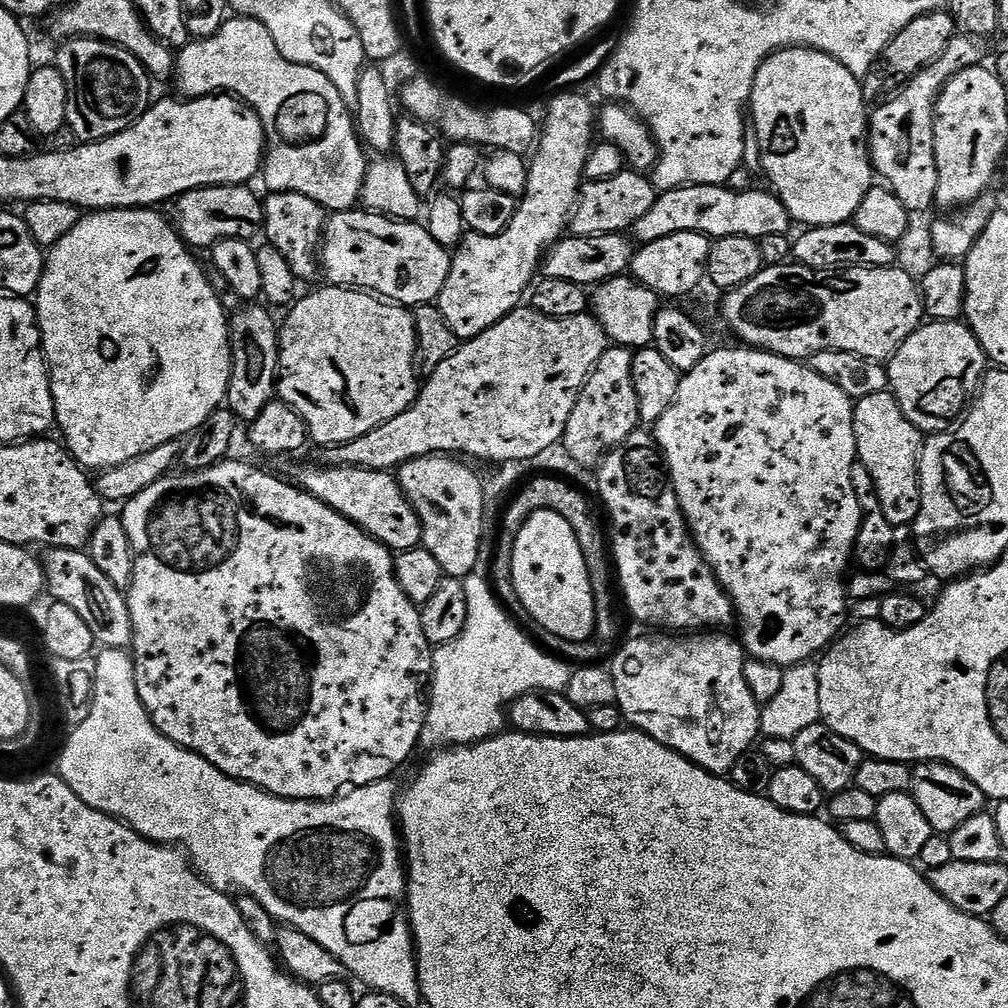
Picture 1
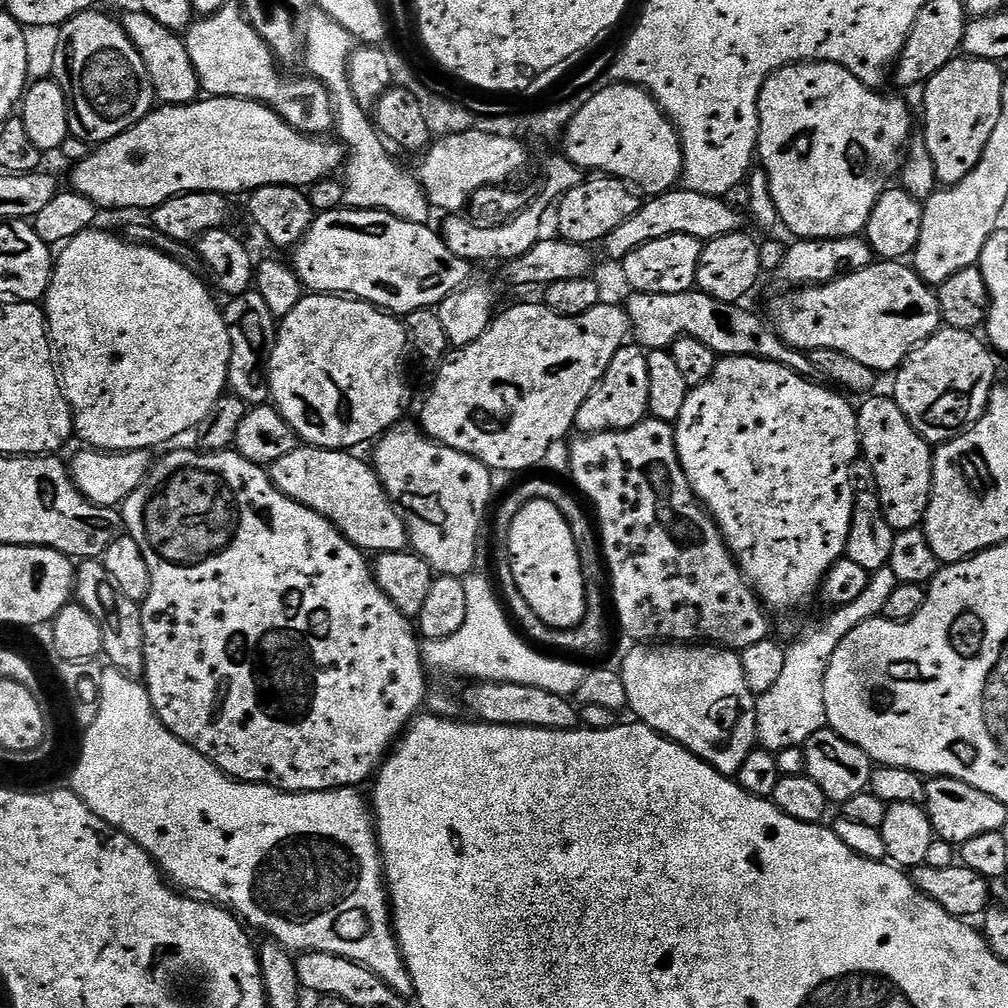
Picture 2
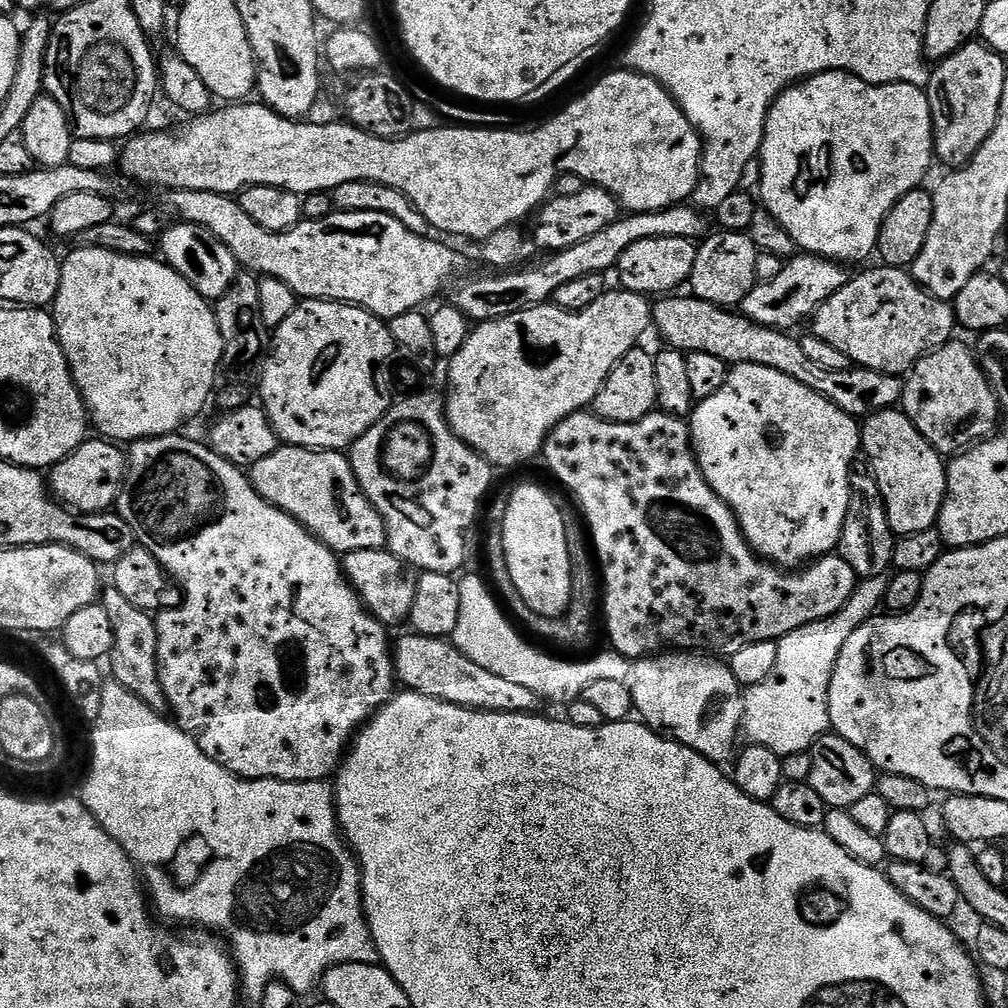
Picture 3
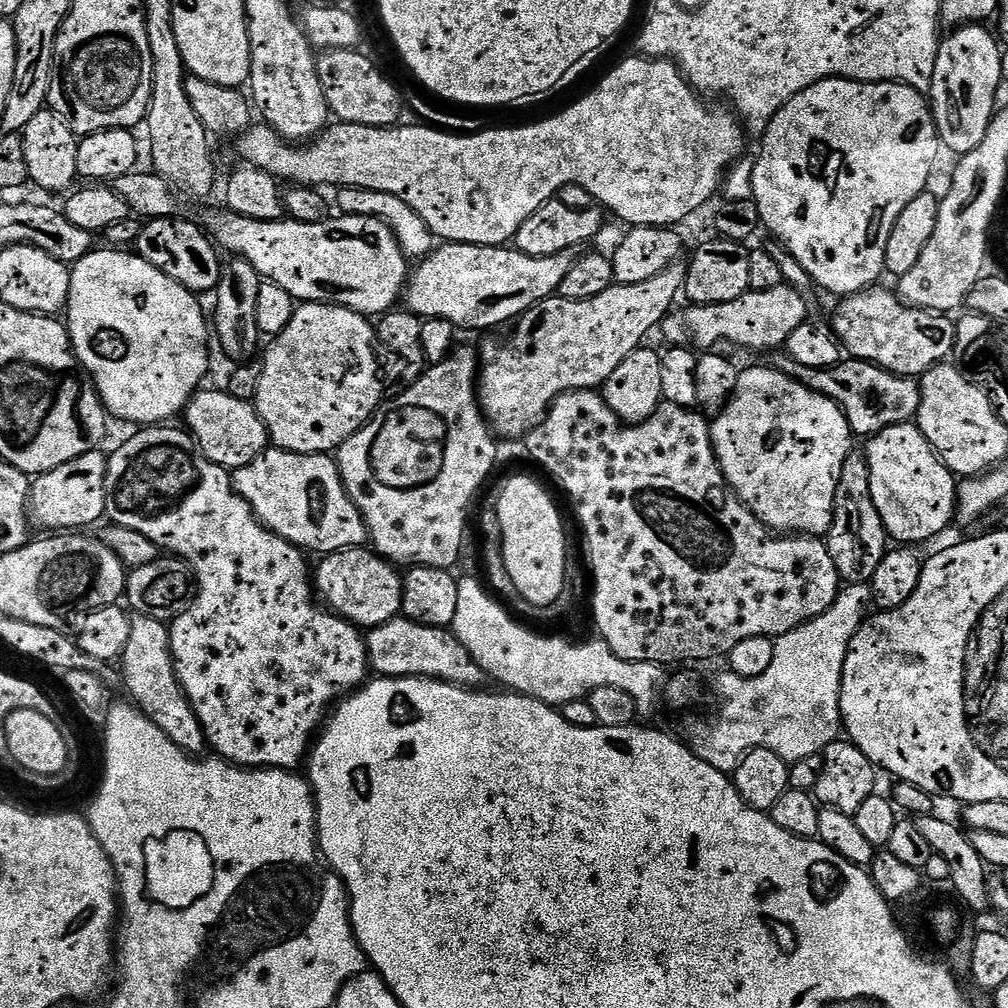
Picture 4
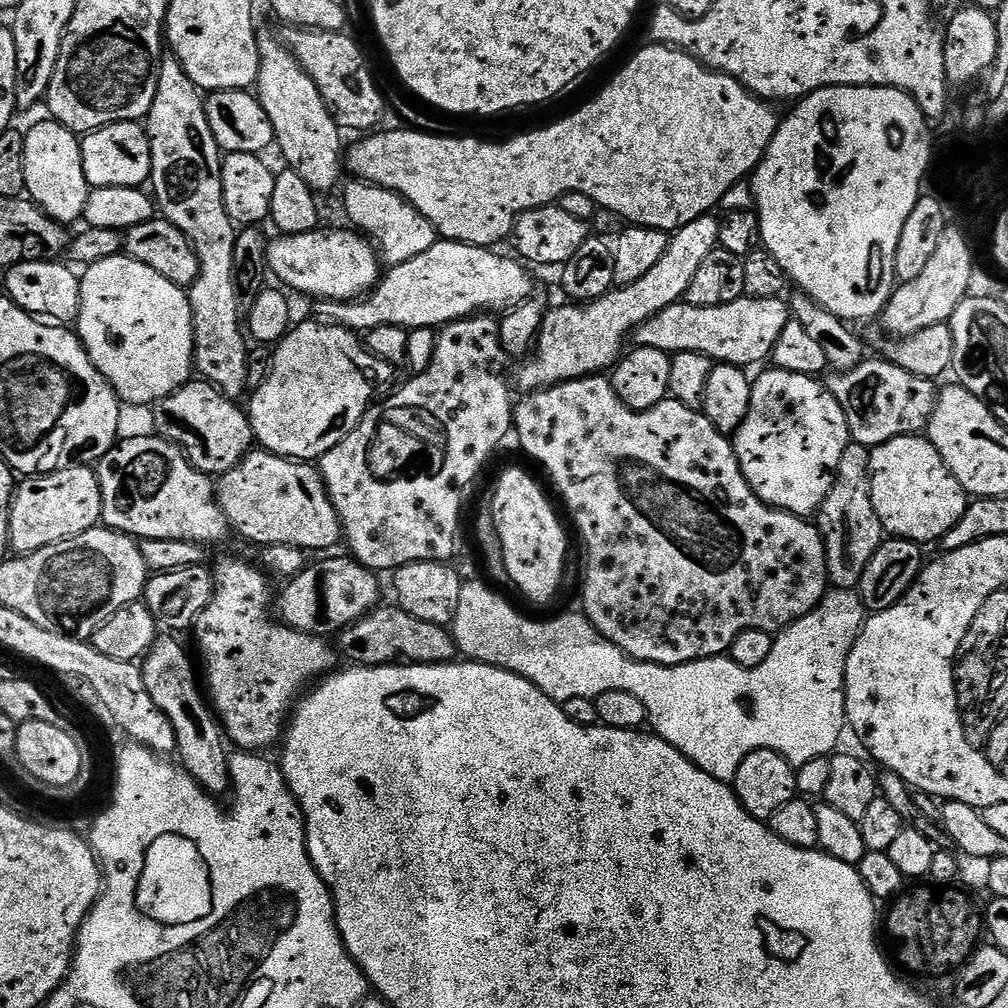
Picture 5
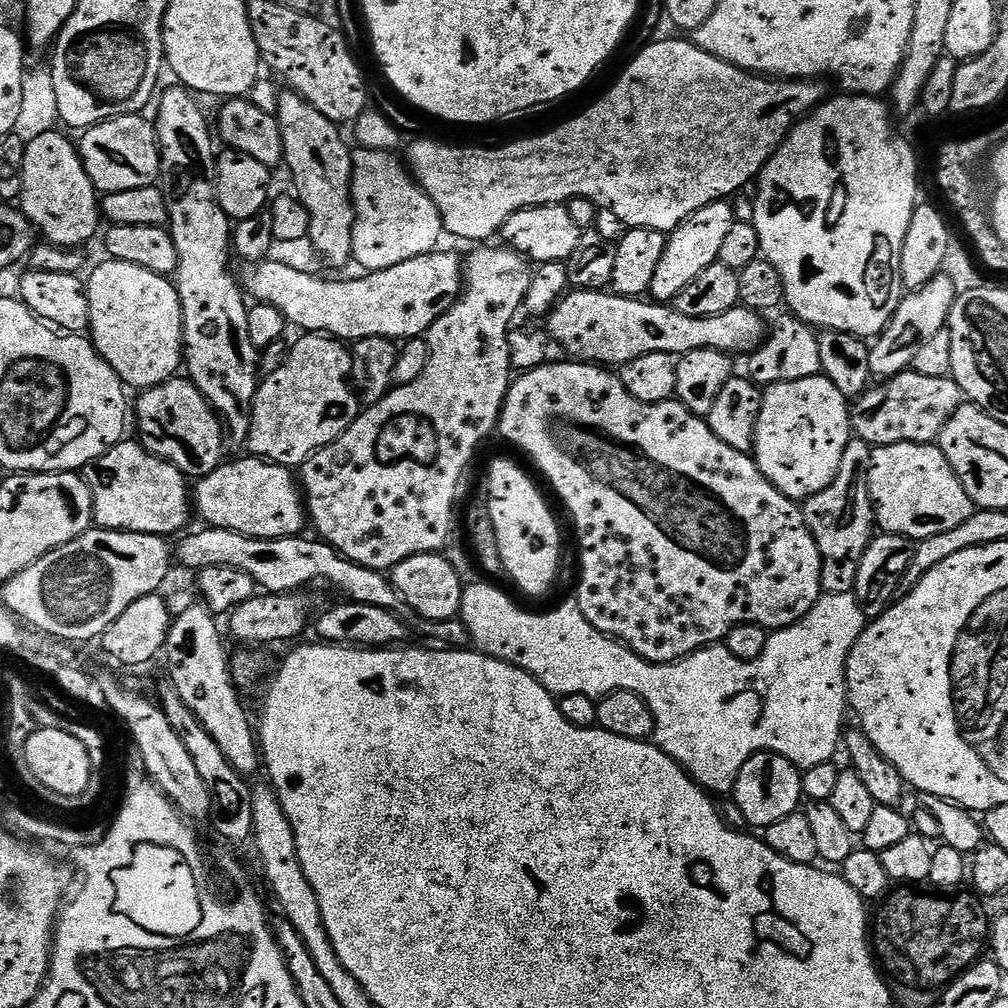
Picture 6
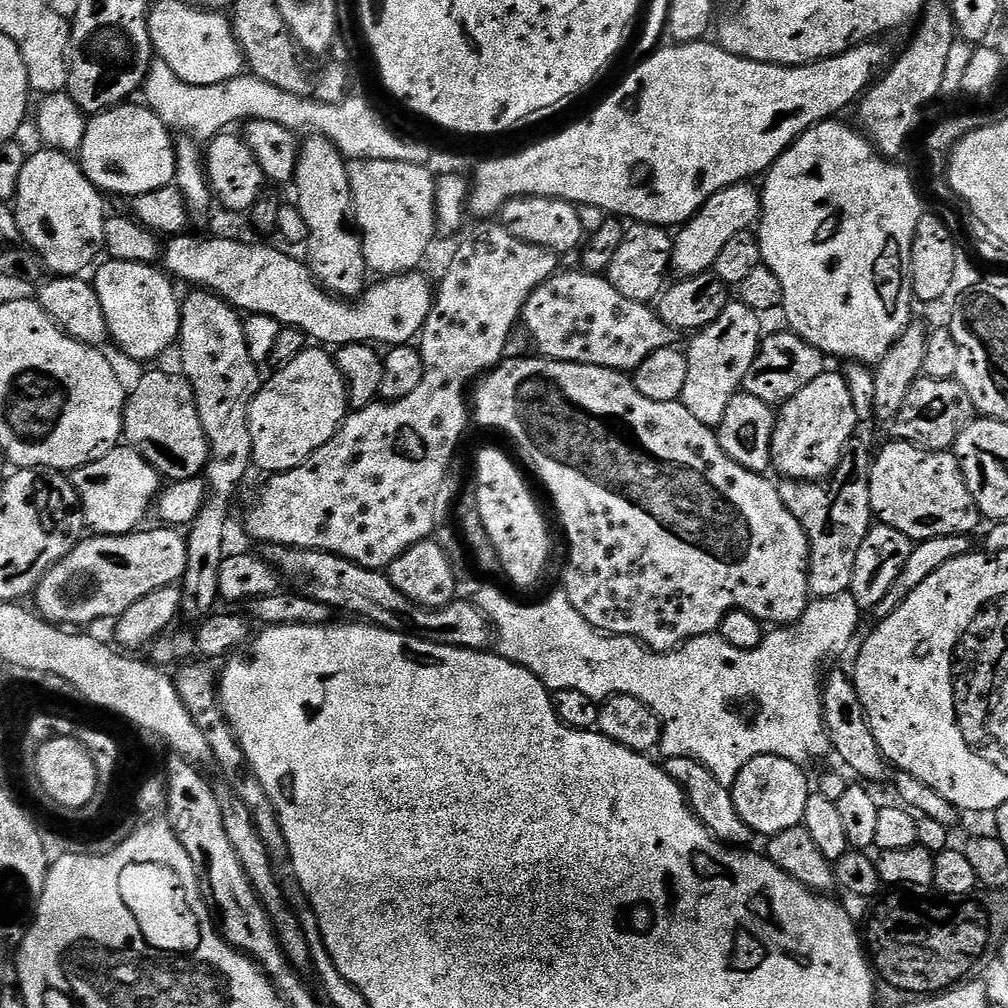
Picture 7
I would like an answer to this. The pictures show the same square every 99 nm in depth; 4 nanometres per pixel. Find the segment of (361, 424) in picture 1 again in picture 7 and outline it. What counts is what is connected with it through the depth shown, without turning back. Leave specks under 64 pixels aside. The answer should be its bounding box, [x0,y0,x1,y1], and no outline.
[248,346,349,474]

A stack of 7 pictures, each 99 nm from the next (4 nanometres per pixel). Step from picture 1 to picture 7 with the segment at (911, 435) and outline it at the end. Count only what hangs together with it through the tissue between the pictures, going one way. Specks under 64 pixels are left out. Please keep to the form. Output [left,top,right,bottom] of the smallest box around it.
[868,440,982,542]

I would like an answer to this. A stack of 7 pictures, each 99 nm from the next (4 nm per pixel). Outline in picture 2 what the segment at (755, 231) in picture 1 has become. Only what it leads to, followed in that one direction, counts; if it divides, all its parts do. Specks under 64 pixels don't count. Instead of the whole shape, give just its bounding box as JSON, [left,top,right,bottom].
[602,190,745,262]

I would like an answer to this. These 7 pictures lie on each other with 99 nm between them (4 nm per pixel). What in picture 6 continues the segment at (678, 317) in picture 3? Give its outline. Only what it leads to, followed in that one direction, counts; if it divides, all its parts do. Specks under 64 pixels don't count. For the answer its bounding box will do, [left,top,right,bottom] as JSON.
[850,370,962,446]

